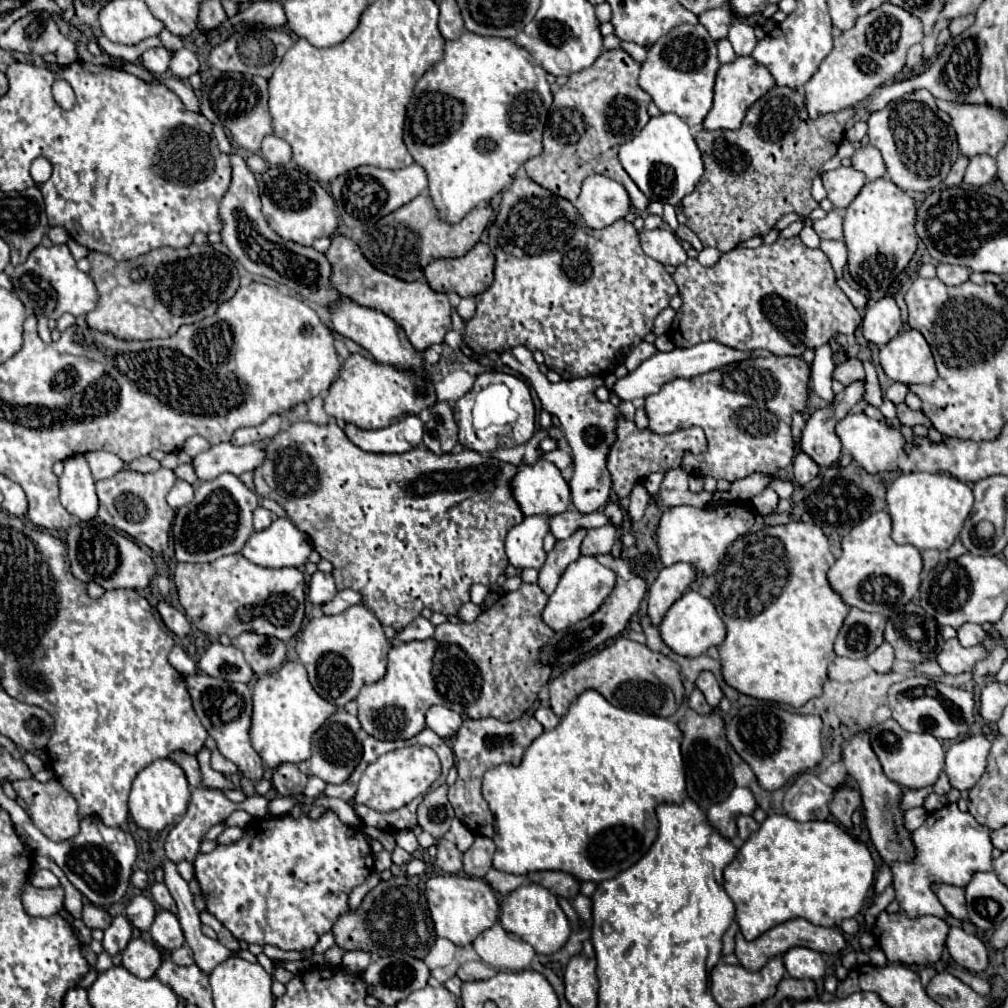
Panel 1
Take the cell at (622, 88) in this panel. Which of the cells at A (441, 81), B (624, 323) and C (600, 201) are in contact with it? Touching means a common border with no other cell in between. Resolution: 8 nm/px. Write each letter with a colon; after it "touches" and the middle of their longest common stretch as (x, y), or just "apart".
A: touches (543, 131)
B: touches (548, 189)
C: touches (610, 178)

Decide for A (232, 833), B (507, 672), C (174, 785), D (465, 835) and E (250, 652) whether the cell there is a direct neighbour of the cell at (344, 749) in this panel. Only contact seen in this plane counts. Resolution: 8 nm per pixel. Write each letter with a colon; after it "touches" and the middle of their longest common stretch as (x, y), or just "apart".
A: apart
B: touches (360, 724)
C: apart
D: apart
E: apart

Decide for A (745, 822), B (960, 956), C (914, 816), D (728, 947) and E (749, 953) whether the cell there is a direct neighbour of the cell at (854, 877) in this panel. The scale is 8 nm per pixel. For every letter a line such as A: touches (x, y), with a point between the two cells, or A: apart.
A: touches (751, 834)
B: apart
C: apart
D: touches (738, 925)
E: touches (784, 922)

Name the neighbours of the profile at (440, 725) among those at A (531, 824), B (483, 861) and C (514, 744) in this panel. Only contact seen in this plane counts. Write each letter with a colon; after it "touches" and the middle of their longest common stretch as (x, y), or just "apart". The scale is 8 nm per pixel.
A: apart
B: apart
C: touches (458, 729)

